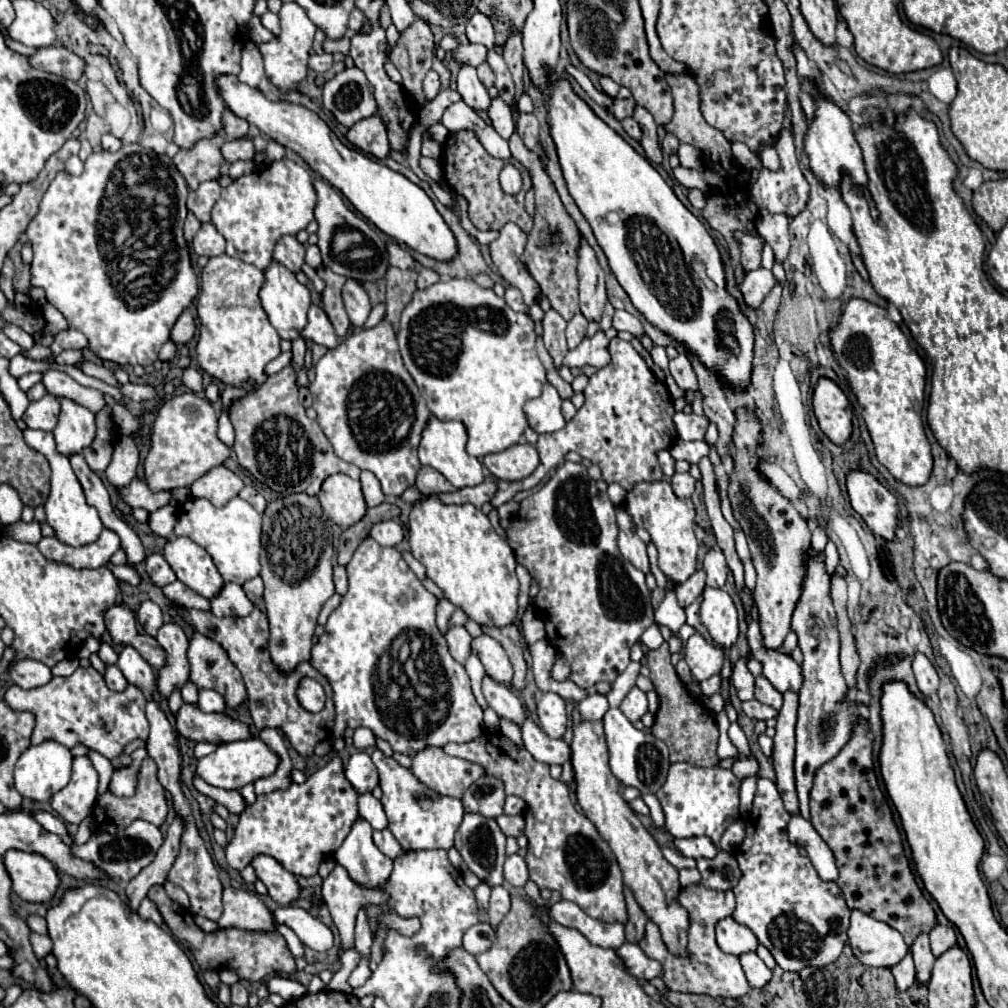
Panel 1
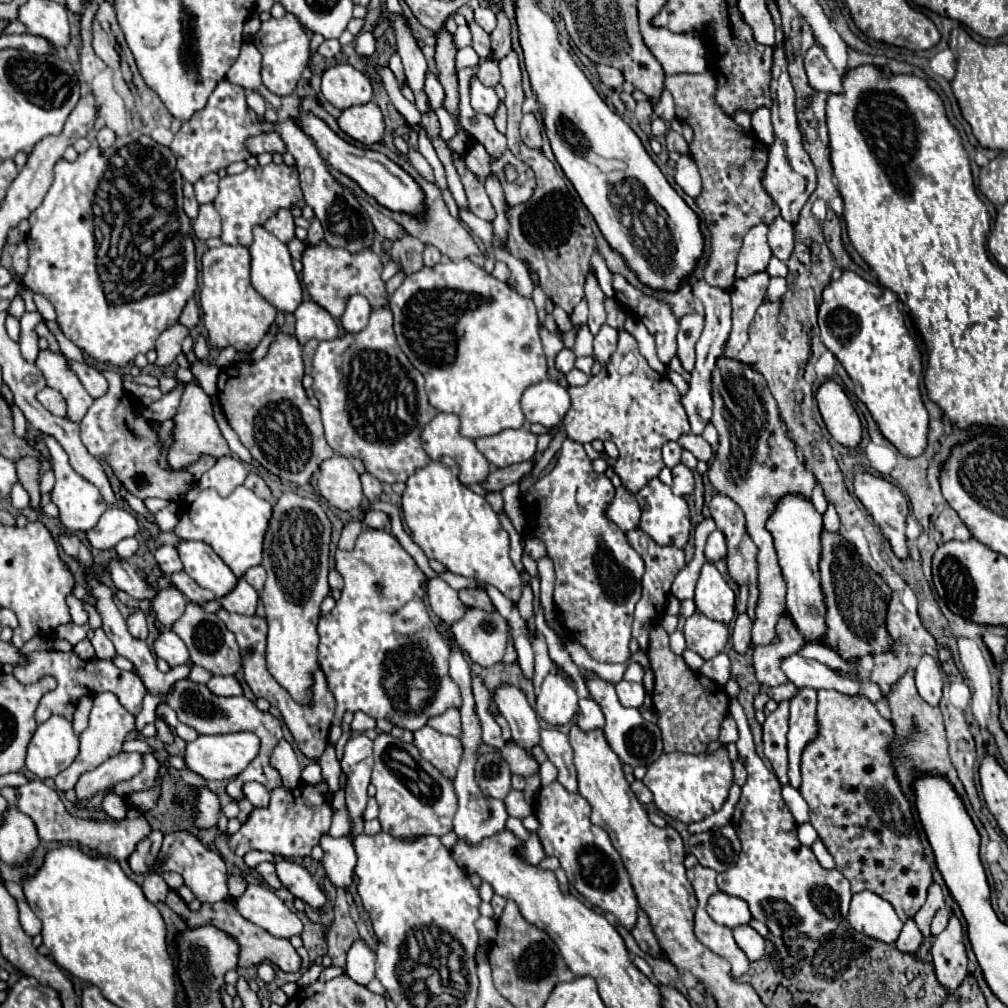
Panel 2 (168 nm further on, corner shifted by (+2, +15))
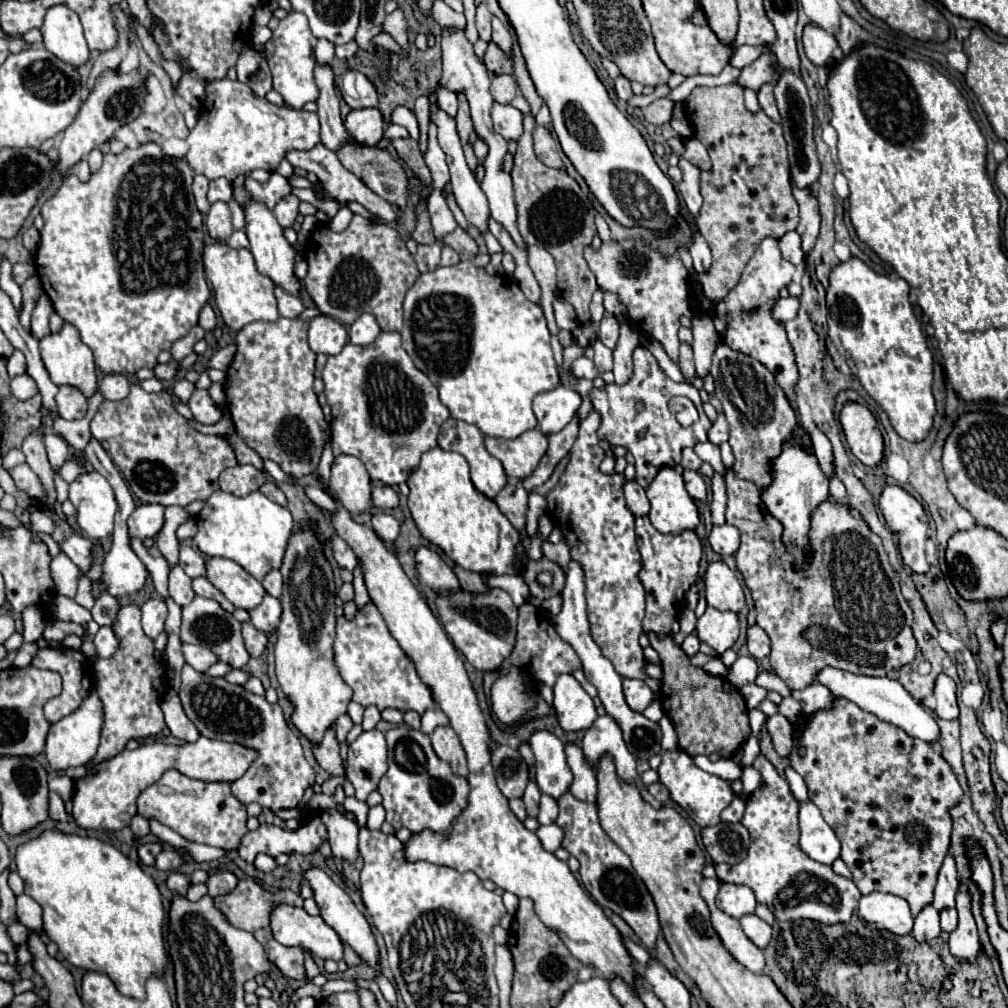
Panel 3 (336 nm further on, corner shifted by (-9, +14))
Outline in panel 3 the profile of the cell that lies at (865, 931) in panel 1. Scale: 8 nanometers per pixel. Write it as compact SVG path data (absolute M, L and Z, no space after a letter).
M869 893L861 897L857 915L865 925L887 929L895 935L909 935L913 929L913 917L905 899L885 893Z

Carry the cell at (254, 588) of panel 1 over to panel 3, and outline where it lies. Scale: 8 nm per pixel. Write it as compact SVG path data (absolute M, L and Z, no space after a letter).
M273 569L265 575L265 579L261 581L261 585L265 587L265 591L273 597L281 597L281 587L283 587L283 579L281 579L281 573L279 569Z

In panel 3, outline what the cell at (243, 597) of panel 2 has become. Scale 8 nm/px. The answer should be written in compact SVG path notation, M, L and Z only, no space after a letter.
M265 595L261 605L253 607L249 611L249 617L251 617L251 623L259 631L269 635L269 631L279 625L279 617L281 617L281 603L279 603L279 599L275 599L271 595Z

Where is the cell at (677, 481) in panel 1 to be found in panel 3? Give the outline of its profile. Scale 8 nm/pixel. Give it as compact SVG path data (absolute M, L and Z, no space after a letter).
M683 471L683 479L685 479L685 489L689 491L689 495L693 499L701 499L705 501L707 497L707 489L705 489L705 481L697 471Z

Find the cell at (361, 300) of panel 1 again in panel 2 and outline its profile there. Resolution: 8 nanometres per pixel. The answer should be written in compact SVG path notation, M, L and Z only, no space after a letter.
M356 294L356 296L352 296L352 298L348 300L346 312L344 312L344 316L340 318L340 324L342 324L342 328L344 328L348 334L356 334L356 332L360 332L360 330L368 324L370 312L372 312L372 308L370 308L368 300L366 300L364 296Z

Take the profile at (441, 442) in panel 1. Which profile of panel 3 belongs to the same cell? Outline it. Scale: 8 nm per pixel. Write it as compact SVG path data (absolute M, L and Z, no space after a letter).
M449 417L441 425L437 445L443 451L457 451L467 459L471 467L471 481L483 495L493 499L505 487L507 475L503 471L503 465L499 459L487 453L479 427Z

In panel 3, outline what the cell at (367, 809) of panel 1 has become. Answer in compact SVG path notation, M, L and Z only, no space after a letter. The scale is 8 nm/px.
M375 805L369 809L369 819L367 819L367 827L369 829L381 829L385 821L385 809L381 805Z

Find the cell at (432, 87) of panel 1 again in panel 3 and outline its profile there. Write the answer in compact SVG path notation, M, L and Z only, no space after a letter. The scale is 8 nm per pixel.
M441 87L441 89L435 91L435 97L437 97L439 107L441 107L445 113L449 113L451 117L455 117L455 113L457 113L457 95L455 95L453 91Z

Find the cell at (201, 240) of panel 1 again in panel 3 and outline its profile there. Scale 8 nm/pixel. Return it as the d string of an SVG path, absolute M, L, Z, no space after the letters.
M213 203L207 219L205 219L207 231L211 235L213 241L227 241L233 233L233 225L231 225L231 211L227 207L227 203Z

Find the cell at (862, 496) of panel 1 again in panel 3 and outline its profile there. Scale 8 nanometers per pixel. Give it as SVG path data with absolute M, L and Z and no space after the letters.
M887 485L881 491L879 497L879 509L887 521L887 527L897 535L899 551L905 565L909 565L915 573L927 573L929 571L929 563L925 559L925 539L927 539L927 529L929 529L929 521L927 521L927 513L923 509L923 505L911 497L905 489L897 487L897 485Z

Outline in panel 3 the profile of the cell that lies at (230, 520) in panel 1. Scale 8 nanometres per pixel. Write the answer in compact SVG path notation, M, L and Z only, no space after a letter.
M217 489L203 505L197 521L197 533L193 543L209 557L225 557L239 563L255 579L263 579L267 571L279 569L287 539L293 531L293 519L287 507L269 501L261 491L253 491L247 497Z

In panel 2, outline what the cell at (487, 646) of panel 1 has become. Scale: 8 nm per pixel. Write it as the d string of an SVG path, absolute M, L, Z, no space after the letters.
M468 608L466 614L450 626L458 646L480 666L494 666L502 660L506 650L508 626L498 610L484 612Z

